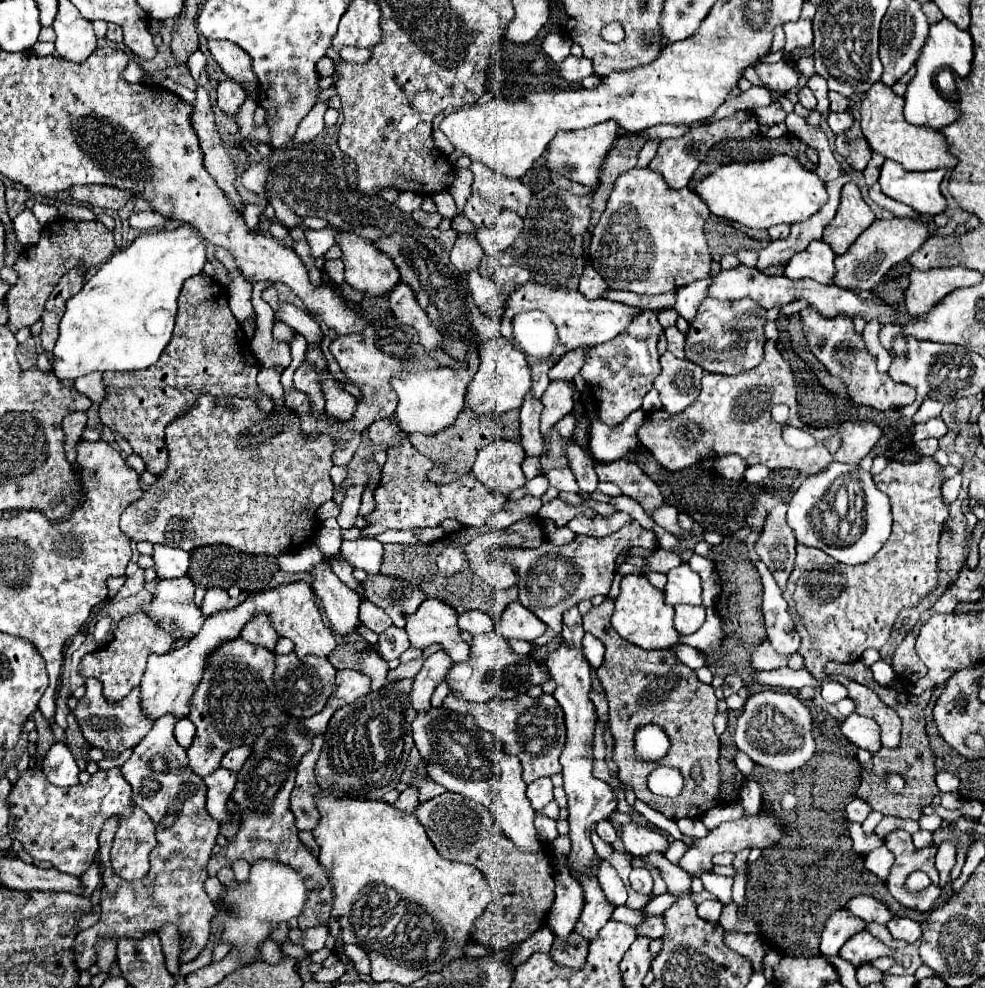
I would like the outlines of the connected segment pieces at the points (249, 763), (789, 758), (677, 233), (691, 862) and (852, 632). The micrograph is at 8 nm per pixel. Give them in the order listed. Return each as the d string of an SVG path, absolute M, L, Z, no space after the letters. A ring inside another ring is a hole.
M338 670L336 672L336 688L332 696L328 698L326 706L322 712L310 718L300 718L296 720L294 716L288 718L286 726L268 726L260 738L252 744L252 754L244 762L242 770L236 772L238 782L232 792L232 800L240 808L240 828L232 840L218 852L212 854L208 862L208 874L214 876L220 868L230 866L234 860L244 858L250 864L260 858L270 858L282 864L292 866L306 878L306 888L308 888L308 904L306 910L302 912L302 918L298 918L298 928L306 930L312 926L326 926L330 920L334 896L328 884L326 868L322 868L320 860L312 854L310 848L306 848L300 838L298 838L298 828L294 826L294 816L290 812L290 792L294 786L296 778L296 766L300 758L310 750L310 740L322 732L326 732L326 724L332 718L332 714L342 708L344 704L354 702L356 698L364 696L370 692L370 678L366 678L362 672L356 670Z
M773 690L756 693L746 700L744 712L738 718L734 742L738 750L754 760L754 764L784 772L808 764L816 750L812 740L812 718L806 704L790 692Z
M632 168L624 172L610 194L608 206L592 230L590 262L606 278L608 286L614 290L630 290L636 294L664 294L686 286L694 280L706 278L710 274L710 250L704 238L704 222L708 218L708 206L690 190L672 190L666 180L648 168Z
M756 814L756 816L744 816L736 822L724 822L720 824L718 828L710 830L708 836L704 838L694 838L692 844L688 844L686 848L686 854L680 858L678 866L682 870L686 870L690 876L700 876L704 872L710 872L712 870L712 858L718 854L718 852L738 852L738 850L744 850L744 848L768 848L772 844L776 844L782 836L782 822L776 820L772 814Z
M920 456L916 462L890 462L884 472L874 476L876 486L890 498L894 526L888 542L878 550L878 554L862 564L862 566L846 566L838 564L832 556L818 548L796 546L796 564L788 578L788 586L784 590L784 600L788 602L788 612L794 620L794 626L802 638L798 652L806 658L806 668L814 678L824 676L826 662L856 662L860 654L868 648L880 650L896 616L904 608L912 608L922 602L930 592L938 588L940 568L938 568L938 542L942 526L950 516L950 504L942 498L942 466L932 456Z

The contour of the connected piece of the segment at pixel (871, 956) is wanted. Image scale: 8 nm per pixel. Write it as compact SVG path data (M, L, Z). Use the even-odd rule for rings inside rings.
M862 930L862 932L854 934L842 946L840 956L858 968L858 966L862 966L866 962L872 962L876 958L882 958L882 956L894 958L896 950L890 948L890 946L886 946L882 940L878 940L876 936L872 936L868 930Z

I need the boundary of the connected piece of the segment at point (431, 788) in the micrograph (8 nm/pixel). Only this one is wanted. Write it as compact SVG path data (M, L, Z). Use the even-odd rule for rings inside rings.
M416 778L414 786L418 786L418 790L420 790L420 802L428 802L430 798L444 792L444 788L440 784L434 784L434 780L430 780L430 778L426 778L426 780Z

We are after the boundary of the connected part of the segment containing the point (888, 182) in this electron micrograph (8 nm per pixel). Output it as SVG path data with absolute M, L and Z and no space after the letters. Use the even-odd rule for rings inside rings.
M886 160L878 182L886 196L908 204L924 216L936 216L946 208L946 200L940 194L944 174L946 170L908 172L898 162Z

